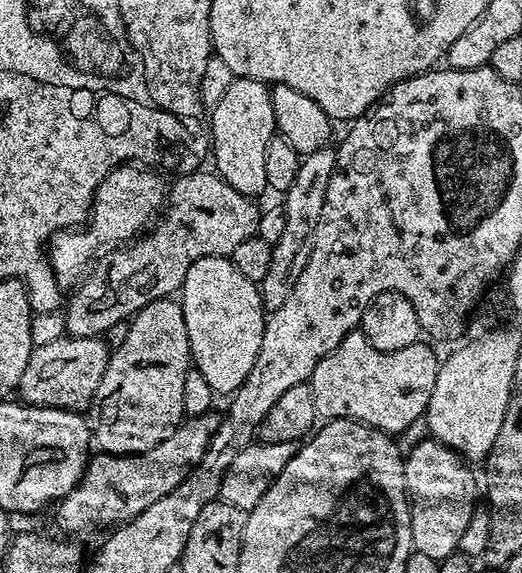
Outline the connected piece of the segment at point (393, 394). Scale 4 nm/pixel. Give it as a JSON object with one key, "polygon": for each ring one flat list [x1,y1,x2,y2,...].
{"polygon":[[362,332,346,335,312,372,310,384,317,414,324,419,345,417,360,421,389,435,413,428,415,421,427,414,440,370,435,351,424,344,402,347,402,351,391,353,375,349]]}

